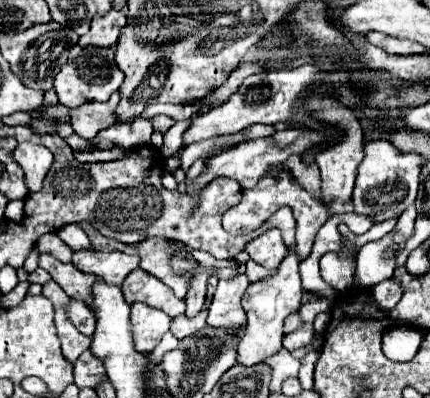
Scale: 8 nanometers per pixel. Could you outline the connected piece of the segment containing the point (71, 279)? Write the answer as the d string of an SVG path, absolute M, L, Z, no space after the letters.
M40 253L40 261L38 265L42 269L46 269L52 279L72 297L72 299L80 299L84 303L90 303L90 289L92 283L96 281L94 275L84 275L82 271L78 271L74 267L74 263L62 263L58 261L54 255L50 253Z

